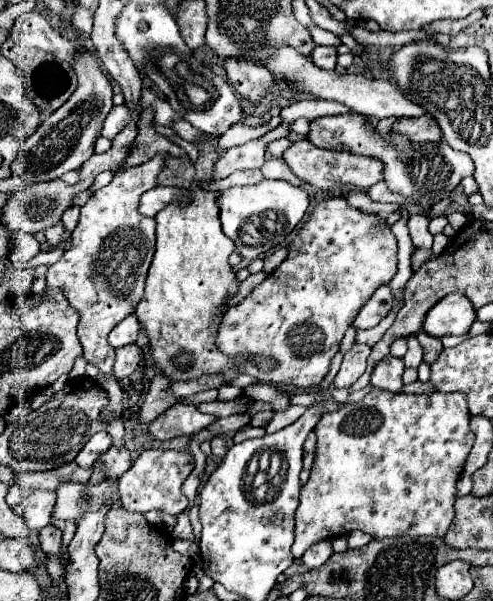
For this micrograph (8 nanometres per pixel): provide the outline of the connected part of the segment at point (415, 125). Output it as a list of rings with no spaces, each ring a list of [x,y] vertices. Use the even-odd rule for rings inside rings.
[[[423,115],[419,119],[397,119],[391,125],[391,133],[399,133],[409,137],[411,141],[417,143],[425,143],[425,141],[441,141],[441,131],[435,123],[435,119],[431,119],[429,115]]]

